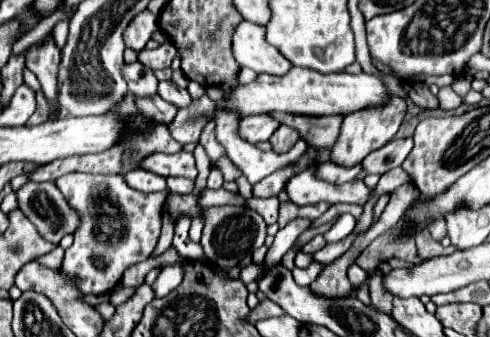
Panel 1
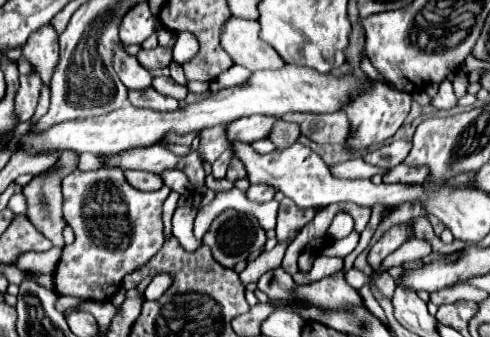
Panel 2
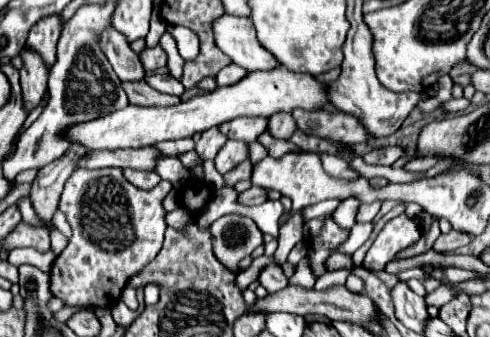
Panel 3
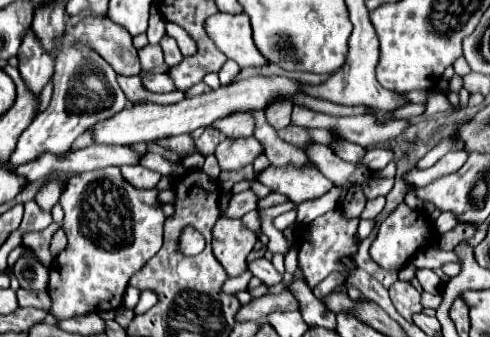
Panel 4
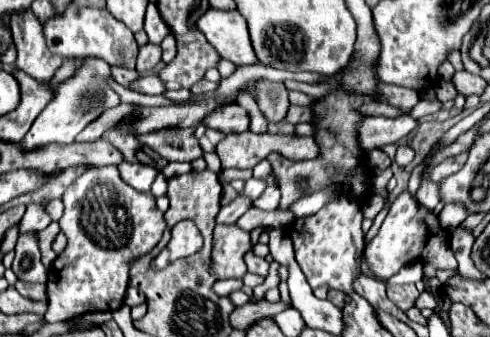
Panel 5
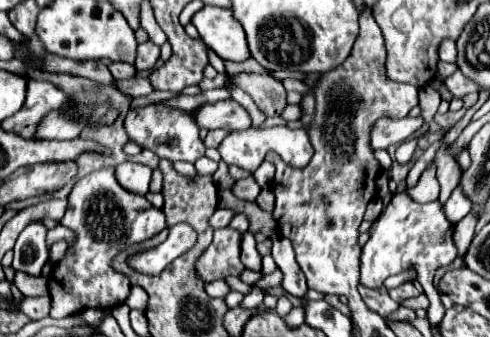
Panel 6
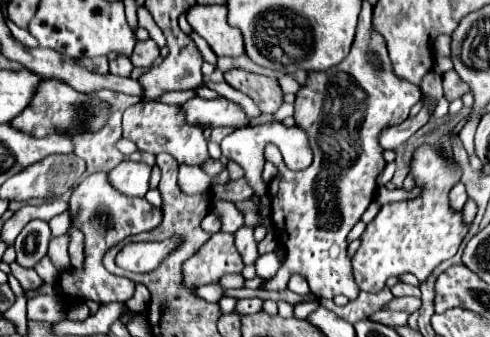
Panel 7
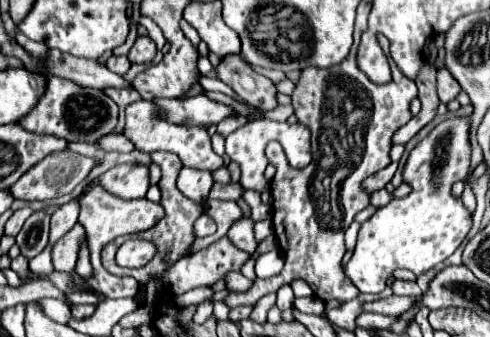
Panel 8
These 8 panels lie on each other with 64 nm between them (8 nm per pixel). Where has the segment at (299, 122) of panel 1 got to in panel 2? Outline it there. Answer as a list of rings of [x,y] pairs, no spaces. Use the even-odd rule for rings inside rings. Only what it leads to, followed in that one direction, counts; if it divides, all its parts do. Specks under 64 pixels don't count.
[[[332,112],[332,114],[284,114],[286,122],[296,122],[302,130],[302,134],[316,144],[342,144],[348,134],[348,120],[346,114]]]

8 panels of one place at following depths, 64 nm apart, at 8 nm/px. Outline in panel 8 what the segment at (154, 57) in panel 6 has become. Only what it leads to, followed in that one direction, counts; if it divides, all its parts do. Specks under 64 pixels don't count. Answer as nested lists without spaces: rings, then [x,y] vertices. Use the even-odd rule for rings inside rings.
[[[138,36],[138,40],[134,42],[132,50],[128,52],[128,60],[130,60],[132,64],[150,64],[152,58],[156,56],[156,52],[158,52],[158,48],[156,48],[156,44],[152,42],[152,38],[142,38],[142,36]]]

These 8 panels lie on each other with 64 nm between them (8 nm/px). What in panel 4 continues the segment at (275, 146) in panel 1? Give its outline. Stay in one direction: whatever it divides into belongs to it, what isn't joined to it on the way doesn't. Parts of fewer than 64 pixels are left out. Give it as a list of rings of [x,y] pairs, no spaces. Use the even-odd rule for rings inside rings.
[[[276,100],[274,104],[270,104],[266,110],[266,120],[274,130],[282,130],[286,126],[290,126],[290,112],[292,112],[292,104],[290,102],[282,102]]]

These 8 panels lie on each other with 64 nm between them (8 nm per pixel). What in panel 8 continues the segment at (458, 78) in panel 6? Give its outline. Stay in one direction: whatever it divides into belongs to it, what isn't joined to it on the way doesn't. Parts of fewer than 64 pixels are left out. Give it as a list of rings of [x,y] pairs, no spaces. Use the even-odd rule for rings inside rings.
[[[438,70],[438,96],[440,102],[448,104],[450,100],[454,100],[460,94],[460,84],[456,82],[456,78],[448,72],[448,70]]]

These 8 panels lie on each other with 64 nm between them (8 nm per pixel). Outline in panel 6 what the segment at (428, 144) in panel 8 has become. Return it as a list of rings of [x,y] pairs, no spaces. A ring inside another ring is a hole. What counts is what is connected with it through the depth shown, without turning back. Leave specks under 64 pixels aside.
[[[406,190],[395,195],[399,195],[399,202],[394,202],[392,198],[384,214],[372,224],[370,230],[372,236],[362,248],[360,282],[368,288],[380,288],[388,276],[408,268],[416,268],[418,282],[422,284],[426,296],[430,300],[440,302],[440,294],[432,284],[432,280],[434,280],[434,272],[440,266],[448,266],[456,258],[456,246],[452,240],[454,226],[446,220],[440,202],[428,202],[428,204],[412,202]]]

